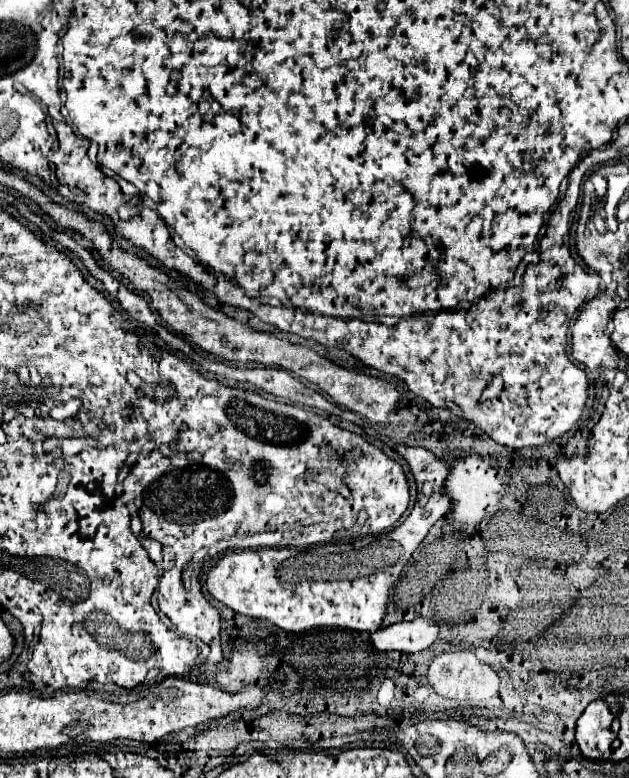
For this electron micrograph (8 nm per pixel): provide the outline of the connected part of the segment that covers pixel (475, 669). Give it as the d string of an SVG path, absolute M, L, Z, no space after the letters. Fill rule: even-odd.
M446 652L432 660L428 668L428 682L436 690L436 694L452 700L488 700L498 692L498 674L482 664L474 652Z

